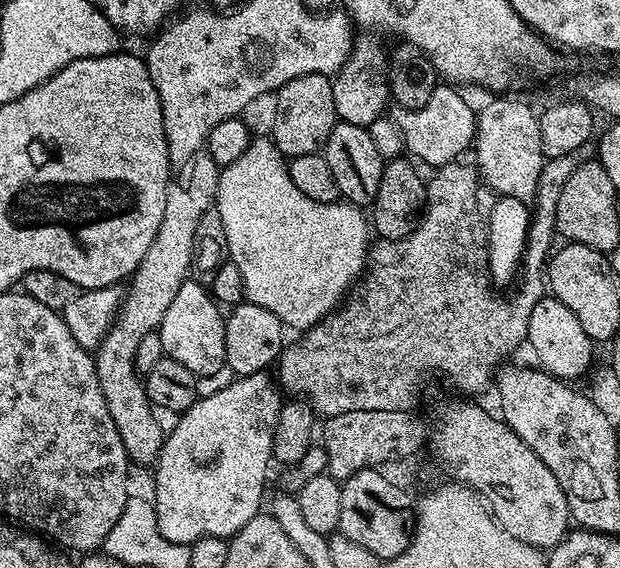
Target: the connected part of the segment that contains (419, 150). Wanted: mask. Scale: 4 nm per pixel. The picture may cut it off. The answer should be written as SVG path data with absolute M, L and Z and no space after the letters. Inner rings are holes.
M442 82L432 90L432 98L428 98L428 103L420 106L420 110L398 108L395 111L394 124L398 127L407 150L411 152L407 153L415 161L423 165L426 163L441 166L459 159L463 155L462 151L473 145L474 132L478 129L476 108L457 91L461 92L457 87Z

